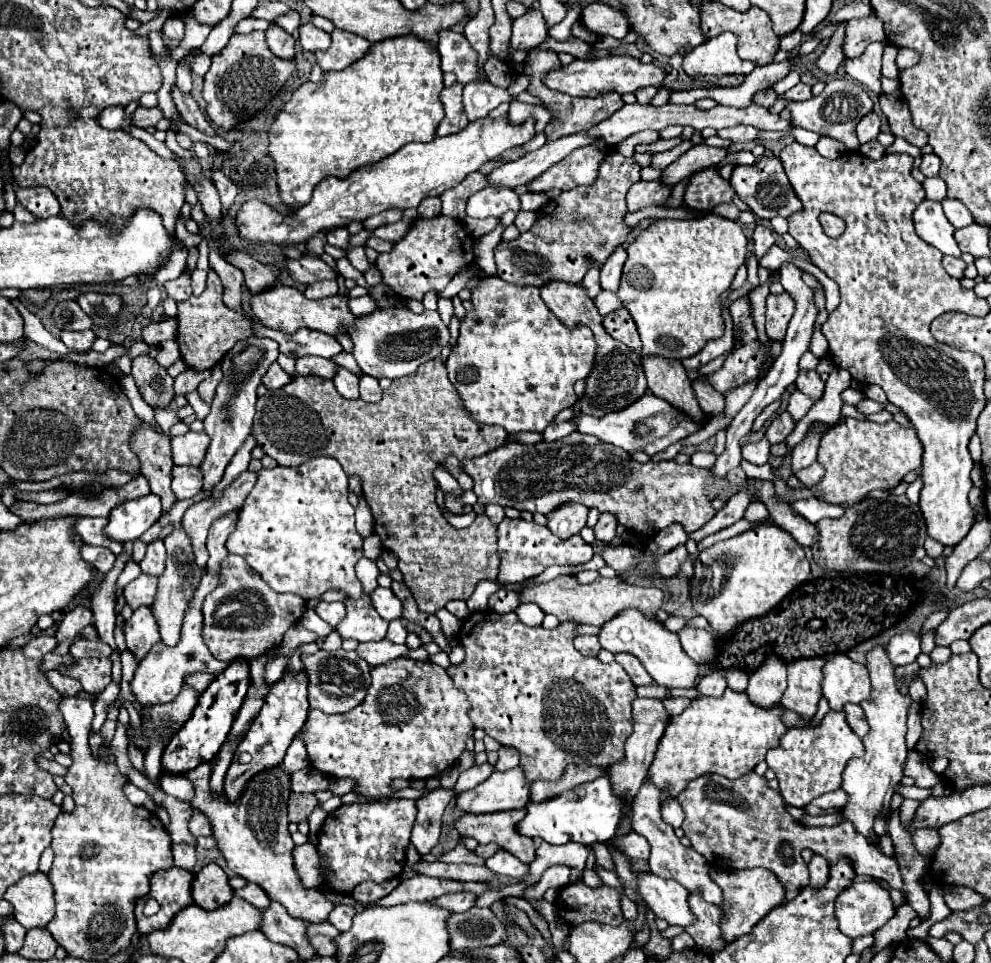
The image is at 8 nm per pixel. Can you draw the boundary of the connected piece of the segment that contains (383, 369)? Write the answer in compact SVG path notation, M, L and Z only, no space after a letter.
M409 308L375 310L369 318L357 318L349 332L353 340L353 356L363 374L373 378L401 378L413 374L421 364L441 356L443 348L449 348L449 328L441 320L437 310L425 310L421 314Z

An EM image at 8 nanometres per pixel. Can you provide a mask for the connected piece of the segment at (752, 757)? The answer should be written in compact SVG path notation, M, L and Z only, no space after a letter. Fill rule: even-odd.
M725 690L723 696L697 696L685 708L683 714L673 716L659 748L655 760L649 768L651 782L657 788L669 788L677 796L685 784L701 774L723 774L727 778L739 778L751 772L767 754L767 748L779 746L779 738L785 734L787 726L783 722L785 708L781 704L773 708L757 706L749 700L745 692Z

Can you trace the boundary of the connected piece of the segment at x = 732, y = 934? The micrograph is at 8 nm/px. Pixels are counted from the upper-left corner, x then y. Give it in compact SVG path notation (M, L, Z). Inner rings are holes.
M711 868L711 878L721 886L723 898L725 898L725 918L721 922L721 932L727 942L733 942L735 938L747 934L753 930L753 926L775 906L783 904L785 900L785 888L781 882L769 870L751 868L751 870L729 870L729 868Z

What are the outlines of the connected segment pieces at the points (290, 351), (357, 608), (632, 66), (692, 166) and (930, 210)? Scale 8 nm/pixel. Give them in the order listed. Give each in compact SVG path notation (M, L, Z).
M253 320L255 336L267 336L279 344L279 352L291 358L303 358L303 356L321 356L321 358L333 358L343 352L341 344L329 336L321 334L317 330L301 328L295 334L283 334L271 328L265 328L257 320Z
M345 600L347 616L339 622L337 632L341 638L355 638L359 642L369 640L383 640L387 634L387 624L370 604L370 600Z
M607 56L597 60L573 60L569 66L549 72L545 78L545 84L553 90L561 90L571 96L599 96L611 90L619 94L635 94L637 90L647 86L661 88L667 76L669 74L653 62L643 64L639 58L633 58L633 56Z
M707 144L693 146L691 150L681 154L673 164L669 164L663 170L661 180L667 182L667 184L677 184L683 178L693 176L699 170L705 170L709 166L719 164L725 158L725 154L727 154L727 148L713 148L713 146L707 146Z
M923 200L917 206L917 210L913 212L913 222L915 222L917 234L921 234L921 238L925 242L929 242L931 246L935 246L943 254L961 258L963 252L959 250L959 246L957 246L957 242L953 238L955 226L943 214L941 202Z

